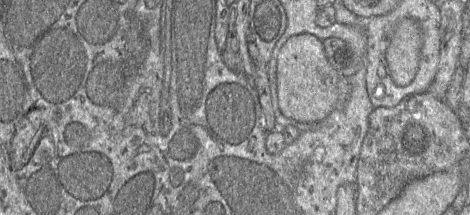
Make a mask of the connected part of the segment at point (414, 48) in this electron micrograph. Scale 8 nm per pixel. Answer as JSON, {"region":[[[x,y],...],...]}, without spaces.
{"region":[[[411,18],[402,19],[386,51],[386,62],[393,82],[409,85],[418,71],[422,33],[419,24]]]}

